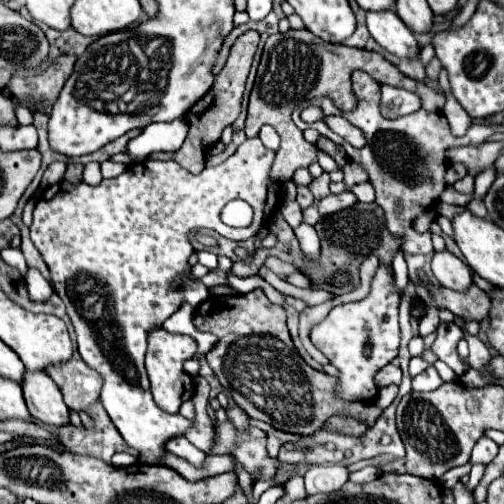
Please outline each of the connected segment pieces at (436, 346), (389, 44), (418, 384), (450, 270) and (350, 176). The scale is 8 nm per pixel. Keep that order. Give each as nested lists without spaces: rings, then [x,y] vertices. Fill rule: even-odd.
[[[441,323],[437,329],[437,339],[433,343],[433,351],[435,355],[447,363],[457,377],[461,377],[466,371],[467,367],[463,359],[457,355],[457,343],[463,338],[463,331],[459,329],[455,323]]]
[[[367,11],[367,29],[371,37],[393,55],[413,57],[417,53],[417,41],[411,29],[393,11]]]
[[[429,367],[421,375],[413,377],[413,391],[435,391],[441,385],[441,377],[435,371],[435,367]]]
[[[437,251],[433,255],[433,275],[435,279],[447,287],[447,289],[467,289],[473,281],[471,281],[471,269],[467,267],[467,263],[463,263],[459,257],[455,257],[453,253],[445,251]]]
[[[347,161],[347,165],[343,165],[341,171],[345,173],[345,185],[347,187],[353,187],[353,185],[363,183],[363,181],[369,179],[367,177],[367,171],[359,163],[353,163],[353,161]]]

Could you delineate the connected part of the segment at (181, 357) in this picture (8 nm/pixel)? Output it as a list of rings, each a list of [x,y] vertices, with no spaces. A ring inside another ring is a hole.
[[[157,325],[147,335],[147,355],[145,355],[145,369],[149,373],[151,381],[151,393],[155,397],[155,403],[167,411],[167,413],[179,413],[179,407],[185,397],[185,369],[183,363],[187,359],[195,357],[197,343],[189,335],[177,335],[177,333],[167,333],[163,325]]]

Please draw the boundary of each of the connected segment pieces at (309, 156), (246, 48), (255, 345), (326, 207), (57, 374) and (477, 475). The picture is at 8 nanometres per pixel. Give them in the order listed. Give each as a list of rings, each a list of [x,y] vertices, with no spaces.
[[[291,29],[287,33],[275,33],[265,43],[261,63],[257,69],[257,79],[255,79],[255,85],[251,91],[251,99],[249,99],[247,121],[245,121],[247,137],[257,137],[259,129],[263,125],[275,127],[277,133],[281,135],[281,147],[277,151],[277,159],[273,161],[273,169],[271,169],[273,181],[287,183],[287,181],[291,181],[295,169],[309,167],[313,161],[317,161],[315,145],[307,143],[303,139],[303,133],[299,131],[299,127],[293,125],[293,121],[291,121],[293,109],[299,103],[315,99],[319,95],[333,97],[335,105],[341,111],[351,109],[357,101],[351,91],[351,73],[357,69],[369,73],[379,83],[389,83],[389,85],[397,85],[397,87],[419,93],[425,111],[443,111],[443,107],[445,107],[447,99],[441,91],[435,91],[429,85],[403,75],[393,63],[389,63],[385,57],[381,57],[375,51],[325,43],[325,41],[317,39],[313,33],[309,33],[307,29],[301,29],[301,31]]]
[[[247,31],[245,35],[241,35],[235,41],[235,45],[231,47],[225,69],[215,77],[215,83],[209,89],[209,93],[201,101],[197,101],[187,113],[187,121],[189,121],[191,129],[189,129],[189,135],[187,135],[183,147],[175,153],[153,153],[149,159],[159,159],[159,161],[173,159],[191,173],[199,173],[203,169],[203,163],[205,163],[203,149],[211,147],[215,141],[219,141],[221,131],[227,125],[233,125],[235,119],[241,113],[241,99],[243,99],[243,91],[245,91],[245,81],[247,81],[247,75],[249,75],[249,69],[251,69],[251,63],[253,63],[257,43],[259,43],[259,33],[257,31]]]
[[[255,289],[251,293],[239,295],[239,297],[213,297],[213,301],[203,303],[197,309],[195,325],[199,331],[209,331],[219,337],[217,345],[205,355],[209,367],[217,375],[219,383],[225,387],[225,391],[233,397],[239,397],[239,407],[245,409],[245,413],[253,419],[265,421],[277,429],[293,431],[293,433],[315,433],[321,429],[321,425],[331,415],[347,415],[345,409],[361,407],[357,405],[345,405],[345,401],[337,401],[333,397],[333,381],[335,377],[325,375],[323,371],[311,369],[301,355],[297,353],[289,331],[285,323],[287,315],[281,305],[271,303],[261,289]]]
[[[351,191],[339,193],[339,195],[327,195],[319,201],[317,209],[321,215],[329,215],[329,213],[337,213],[341,209],[347,209],[349,205],[353,205],[353,201],[357,201],[357,197]]]
[[[77,349],[73,351],[73,355],[67,363],[49,365],[47,373],[61,389],[63,399],[69,409],[85,411],[91,403],[95,403],[99,399],[101,375],[93,373],[93,369],[87,369],[87,365],[81,361],[81,355],[77,353]]]
[[[477,464],[472,466],[471,471],[469,473],[469,481],[466,484],[467,488],[473,491],[477,487],[479,481],[481,480],[484,474],[486,467],[487,465],[483,464]]]

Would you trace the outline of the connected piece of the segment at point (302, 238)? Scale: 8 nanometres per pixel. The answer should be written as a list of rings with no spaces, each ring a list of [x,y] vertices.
[[[301,223],[299,227],[293,229],[297,239],[299,239],[299,245],[303,249],[303,253],[307,257],[317,257],[319,253],[319,235],[317,231],[313,229],[313,225],[307,225],[307,223]]]

